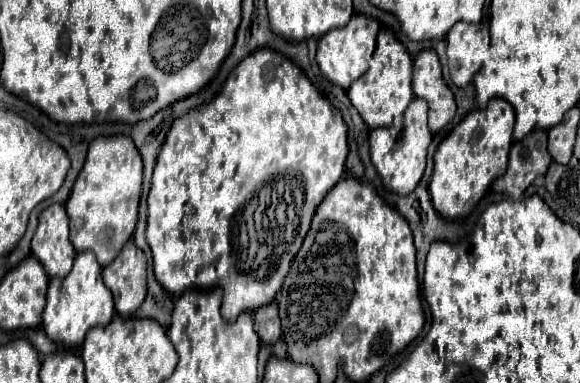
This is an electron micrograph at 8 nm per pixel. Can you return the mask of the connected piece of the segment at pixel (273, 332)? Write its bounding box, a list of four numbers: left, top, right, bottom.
[253,301,281,345]

